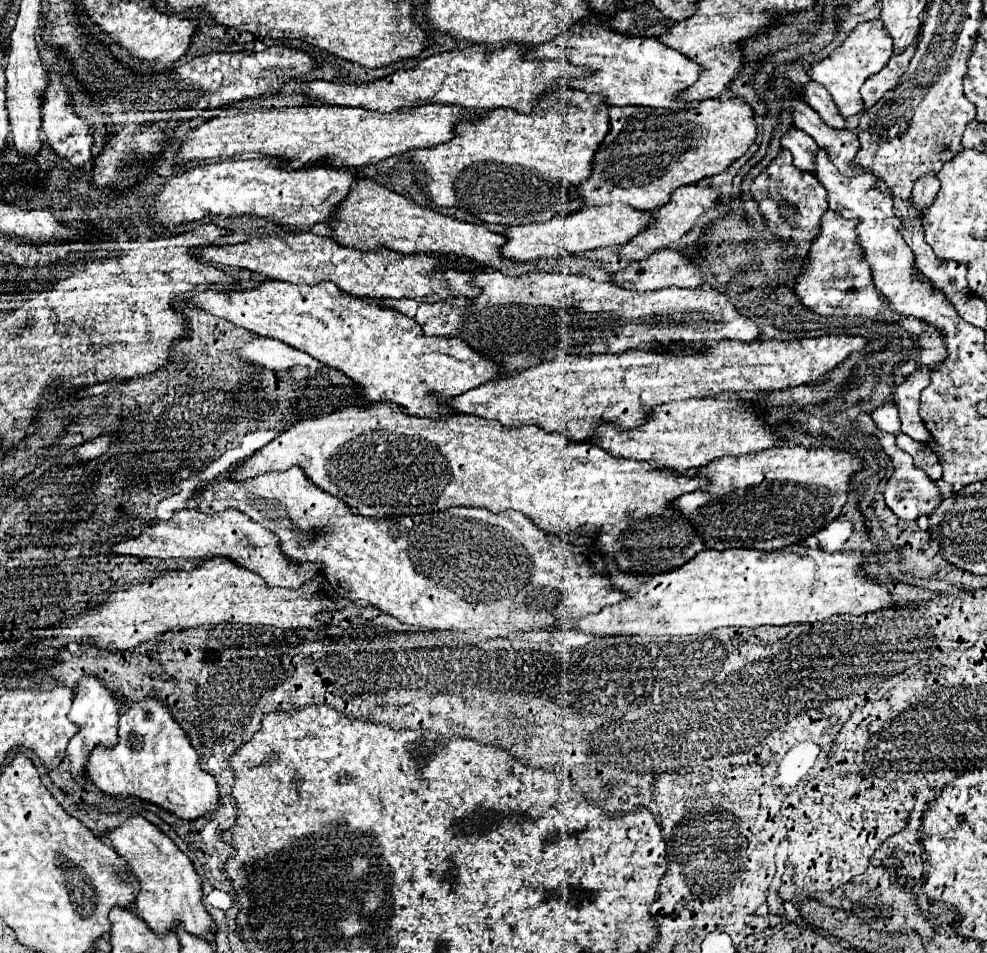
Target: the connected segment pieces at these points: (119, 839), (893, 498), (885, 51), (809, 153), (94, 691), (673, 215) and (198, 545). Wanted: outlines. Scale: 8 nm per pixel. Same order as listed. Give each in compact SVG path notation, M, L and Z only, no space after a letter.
M135 814L125 818L121 826L107 830L103 840L125 860L127 868L123 870L123 876L133 876L139 882L135 912L147 922L151 930L163 936L183 922L185 930L191 934L205 936L207 932L213 932L213 920L201 900L201 878L195 872L191 860L165 832L161 832L141 814Z
M859 414L859 416L853 418L851 422L855 422L855 426L857 426L859 432L875 436L877 442L881 444L883 452L889 456L889 460L891 460L893 466L895 466L895 468L893 468L893 476L891 476L891 480L887 482L885 492L883 492L887 506L889 506L899 518L903 518L903 520L917 520L921 514L931 514L931 512L937 508L937 504L941 502L941 494L939 494L939 488L935 486L935 482L931 482L925 472L919 472L919 470L913 466L911 456L905 454L903 450L899 450L899 448L895 446L895 436L881 432L881 430L875 426L875 422L873 422L873 418L871 418L869 414Z
M881 20L861 22L861 24L857 24L857 28L853 28L849 32L849 36L843 40L843 44L833 50L833 54L829 54L821 62L813 64L811 80L823 84L827 88L827 92L831 94L833 102L837 104L837 110L841 112L841 116L849 118L863 110L863 100L859 96L861 84L867 80L867 76L871 76L873 72L879 72L889 62L891 56L893 56L893 42L883 32Z
M789 128L789 132L781 136L781 146L793 154L793 164L797 164L797 168L813 172L811 162L817 152L817 144L811 136L805 136L805 132L801 132L799 128Z
M83 676L79 680L77 690L75 690L73 706L69 710L69 720L79 726L79 732L69 740L69 746L67 746L67 754L71 758L71 772L75 776L79 776L79 774L83 774L85 762L97 744L103 744L103 746L115 746L117 744L119 698L113 694L113 690L109 690L105 686L103 680L99 680L99 676Z
M691 184L691 186L677 188L677 192L673 192L673 200L669 204L665 204L665 208L655 208L653 210L653 224L649 224L649 228L645 228L645 232L639 232L639 236L629 240L629 244L623 244L619 248L619 252L617 252L619 258L623 258L627 262L643 260L651 252L675 244L685 232L689 232L689 228L695 224L695 220L705 210L715 208L715 204L717 204L717 192L707 188L707 186L703 186L703 184Z
M175 510L171 520L157 520L157 524L143 524L139 536L129 536L127 540L115 542L111 546L115 554L127 556L155 556L155 558L211 558L229 556L237 564L257 572L269 586L299 588L303 582L311 580L319 572L319 564L289 564L287 556L281 552L277 536L267 528L249 520L249 516L239 510L225 510L215 514L203 514L199 510Z

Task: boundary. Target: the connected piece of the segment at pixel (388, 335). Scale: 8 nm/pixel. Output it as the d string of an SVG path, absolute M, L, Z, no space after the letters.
M263 280L257 282L249 290L203 290L195 292L189 300L189 306L201 308L213 316L219 316L235 326L241 326L253 334L281 340L297 350L307 352L319 362L341 370L353 382L365 388L365 396L369 402L393 402L397 406L407 408L409 414L417 416L449 416L453 410L445 406L447 398L463 394L471 388L477 388L501 374L499 366L471 350L459 338L441 338L441 336L425 336L421 326L415 320L399 314L397 310L379 308L375 302L363 298L345 296L333 282L319 282L315 286L293 286L281 280Z

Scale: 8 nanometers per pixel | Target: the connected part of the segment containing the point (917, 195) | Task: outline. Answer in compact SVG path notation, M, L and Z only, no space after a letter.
M931 174L921 178L915 188L913 188L913 196L911 196L911 204L917 208L917 212L923 216L923 212L927 212L927 208L933 204L933 198L937 196L939 190L939 180Z

